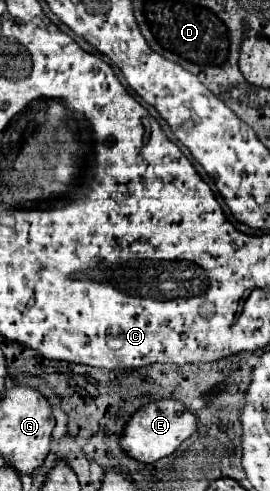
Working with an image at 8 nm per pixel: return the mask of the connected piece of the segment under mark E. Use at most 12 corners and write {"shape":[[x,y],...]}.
{"shape":[[176,400],[138,408],[120,448],[142,464],[170,456],[196,430]]}

